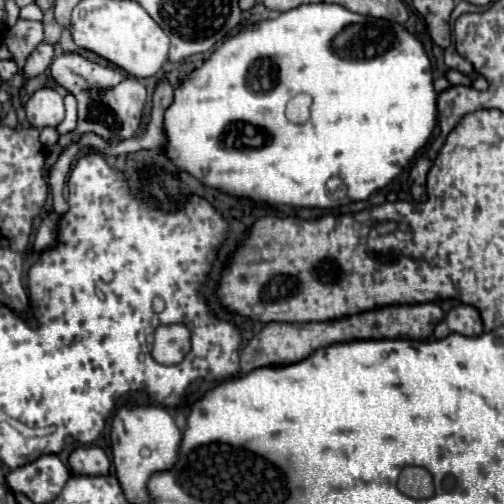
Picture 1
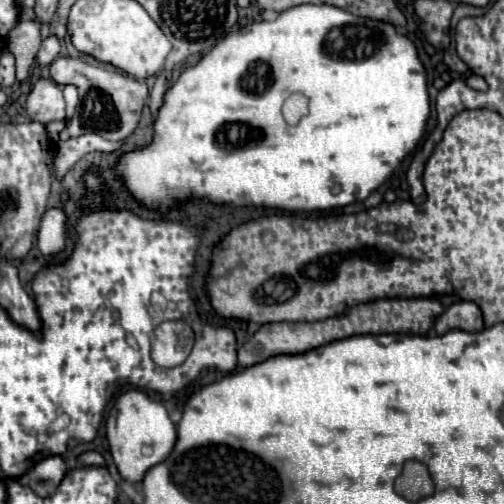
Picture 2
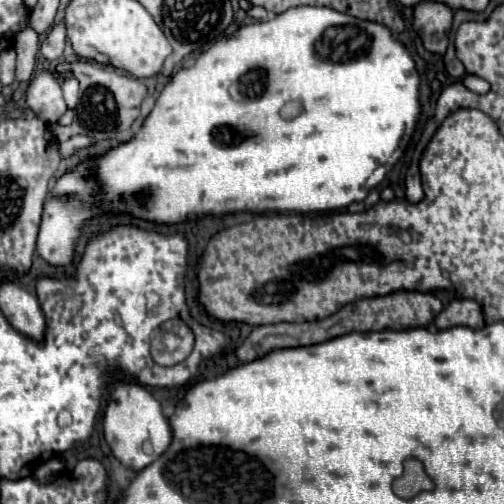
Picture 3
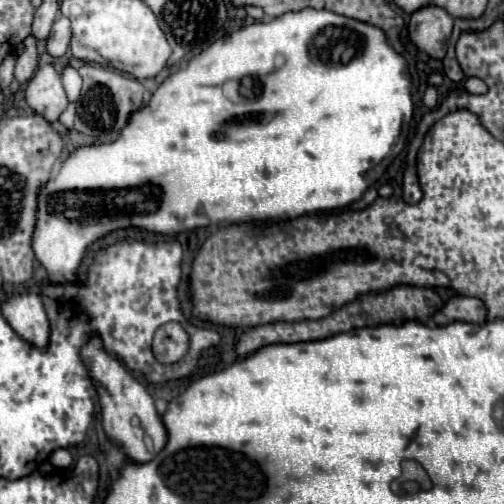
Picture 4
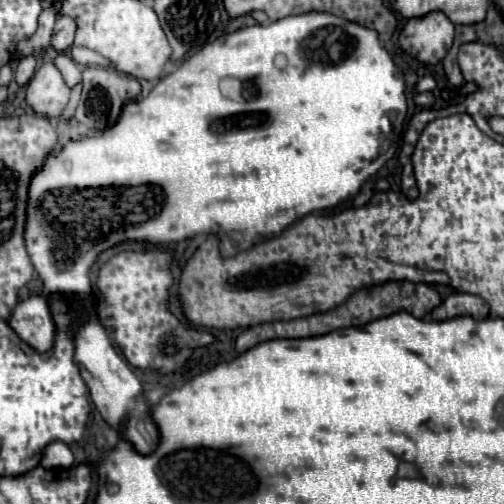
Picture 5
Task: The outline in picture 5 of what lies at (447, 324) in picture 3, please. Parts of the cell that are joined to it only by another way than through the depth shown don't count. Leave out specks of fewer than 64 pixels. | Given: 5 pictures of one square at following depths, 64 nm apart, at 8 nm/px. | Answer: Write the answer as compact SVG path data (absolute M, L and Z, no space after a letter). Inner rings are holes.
M452 294L442 306L432 310L432 320L450 320L458 316L472 316L476 320L488 318L488 304L480 296L472 294Z

